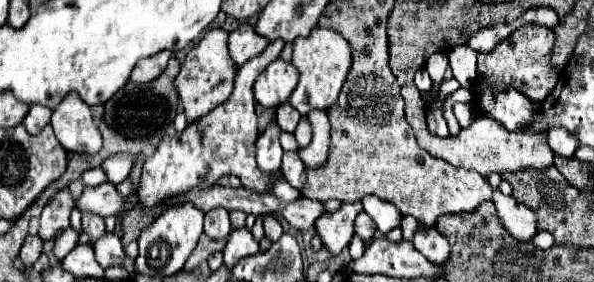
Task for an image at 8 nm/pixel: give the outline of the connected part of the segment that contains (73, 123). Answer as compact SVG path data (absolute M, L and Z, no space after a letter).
M70 93L52 113L52 127L70 153L96 153L102 147L98 125L94 123L92 109L80 101L76 93Z

